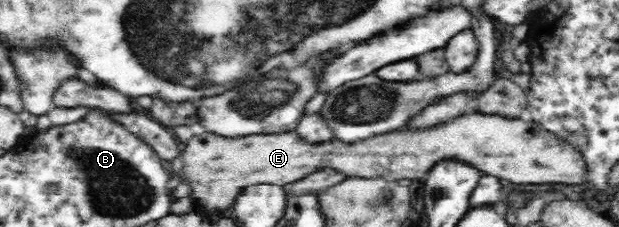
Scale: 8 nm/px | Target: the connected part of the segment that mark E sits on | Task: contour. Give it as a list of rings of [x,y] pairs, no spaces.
[[[463,115],[457,117],[451,123],[439,125],[435,129],[427,129],[421,133],[389,133],[373,139],[365,139],[361,143],[355,143],[353,147],[343,143],[323,143],[321,147],[309,147],[297,139],[293,133],[281,133],[281,135],[247,135],[247,137],[221,137],[213,133],[201,133],[191,137],[185,143],[183,155],[181,155],[181,173],[185,177],[185,185],[191,191],[191,197],[203,205],[209,211],[223,211],[229,209],[235,203],[235,197],[239,195],[239,189],[257,185],[257,183],[277,183],[287,185],[303,179],[305,175],[317,171],[319,167],[333,167],[347,175],[355,177],[383,177],[383,179],[417,179],[423,177],[437,159],[445,159],[447,155],[455,155],[455,159],[465,159],[473,163],[477,169],[485,171],[487,175],[503,177],[511,183],[571,183],[579,185],[585,180],[585,161],[578,151],[569,145],[564,139],[558,138],[554,133],[544,130],[537,122],[519,119],[505,119],[497,115]]]

